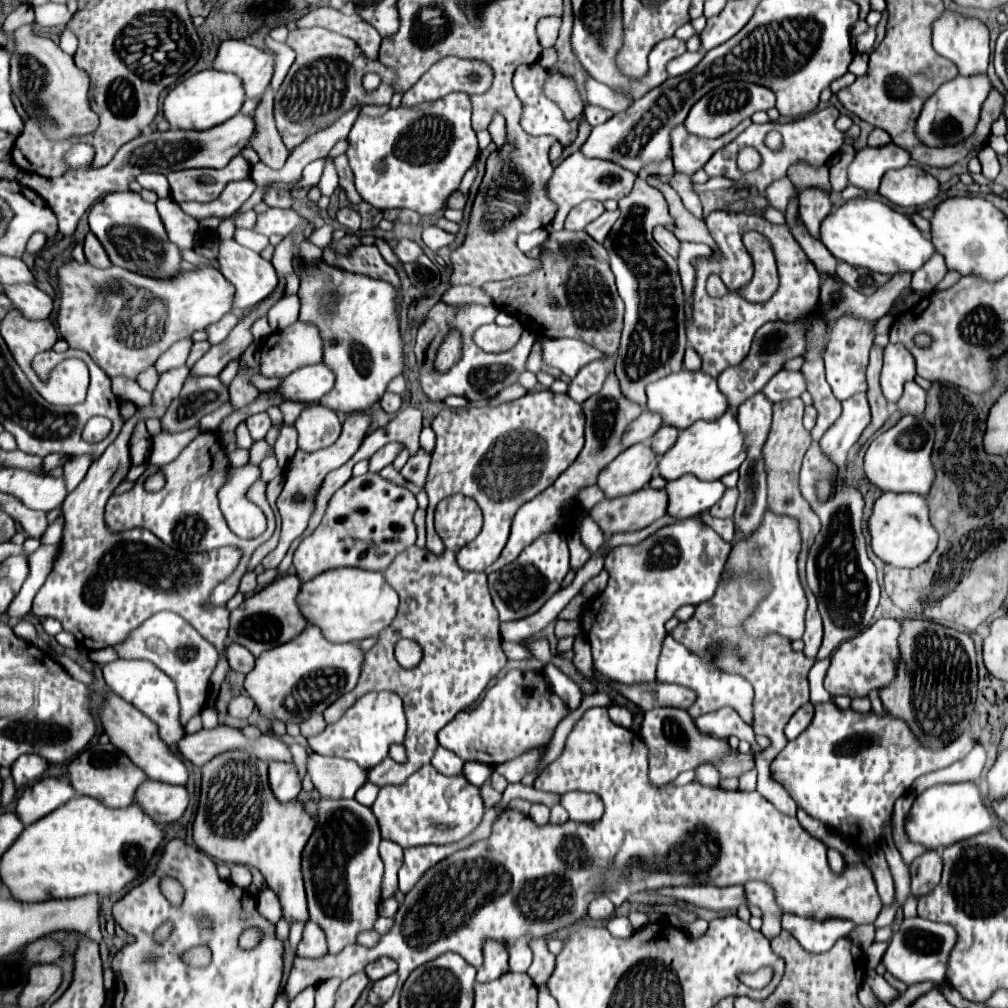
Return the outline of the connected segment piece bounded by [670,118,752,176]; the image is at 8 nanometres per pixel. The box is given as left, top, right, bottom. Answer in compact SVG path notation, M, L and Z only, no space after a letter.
M744 120L740 122L736 128L732 128L730 132L726 132L720 138L698 138L694 134L690 134L686 130L684 124L676 126L670 132L670 140L672 140L672 158L674 158L674 168L676 172L684 172L684 174L694 174L698 168L702 168L716 150L720 150L722 146L726 146L728 142L732 142L740 132L744 132L748 126L752 124L752 120Z

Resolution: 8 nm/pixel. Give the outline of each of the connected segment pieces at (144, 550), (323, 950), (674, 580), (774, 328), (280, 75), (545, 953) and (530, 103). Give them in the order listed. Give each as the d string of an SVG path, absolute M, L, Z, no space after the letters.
M180 366L160 376L160 382L152 392L154 404L136 410L136 414L124 424L118 438L96 462L92 462L86 478L66 496L62 504L65 526L60 552L54 560L50 578L34 598L32 612L38 618L60 620L62 628L74 634L78 644L86 650L120 644L136 626L160 610L180 614L198 630L202 638L218 648L220 654L226 646L230 612L226 606L208 604L208 598L212 590L236 570L242 550L226 546L204 554L186 554L166 546L148 530L138 528L112 534L104 524L106 500L130 468L129 442L136 422L164 416L170 402L180 394L188 372L190 370L186 366Z
M308 922L306 928L304 928L304 936L296 948L296 954L300 958L322 958L328 954L328 948L326 948L326 936L324 932L320 930L320 926L316 926L314 922Z
M686 518L678 524L664 526L636 546L616 546L604 560L604 570L610 574L608 586L602 590L602 594L598 594L590 604L584 606L580 616L582 630L592 646L596 670L622 684L654 682L660 646L666 636L664 624L674 616L680 606L696 606L712 598L720 580L720 572L730 556L730 550L732 544L724 542L710 526L706 526L698 518Z
M768 322L756 332L748 358L740 366L726 370L718 378L718 388L726 396L728 410L734 416L738 414L738 406L742 402L746 402L748 398L752 398L756 392L760 392L764 388L764 384L782 368L782 364L786 360L796 358L804 352L804 332L806 332L804 324L782 324L782 322Z
M270 36L264 38L264 44L274 54L274 76L272 76L270 86L274 90L278 90L280 88L280 82L284 80L284 74L288 74L292 62L294 62L294 54L292 54L292 50L288 46L284 46L282 42L272 40Z
M532 940L530 946L532 946L532 952L534 952L534 962L532 962L528 974L536 984L542 984L552 976L556 956L548 950L546 940Z
M538 63L522 64L518 66L516 74L514 74L514 90L522 102L522 116L520 124L524 131L532 136L550 135L557 138L562 146L568 146L574 142L578 134L579 124L573 119L571 121L564 118L560 106L556 102L552 102L546 94L544 94L544 84L550 76L548 68L542 68Z

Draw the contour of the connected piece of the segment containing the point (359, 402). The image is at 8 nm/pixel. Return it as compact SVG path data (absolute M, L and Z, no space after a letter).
M328 264L296 272L302 280L298 290L302 302L300 320L318 326L322 338L326 338L324 364L336 372L334 388L320 398L320 404L344 414L366 412L382 398L388 382L404 370L402 338L394 304L396 290L388 282L344 272Z

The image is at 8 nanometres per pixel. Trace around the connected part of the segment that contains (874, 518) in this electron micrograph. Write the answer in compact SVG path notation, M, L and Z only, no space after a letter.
M884 492L874 502L872 516L868 518L868 532L870 532L872 552L882 562L892 564L896 568L916 568L924 564L938 544L938 534L928 520L926 498L916 494Z

